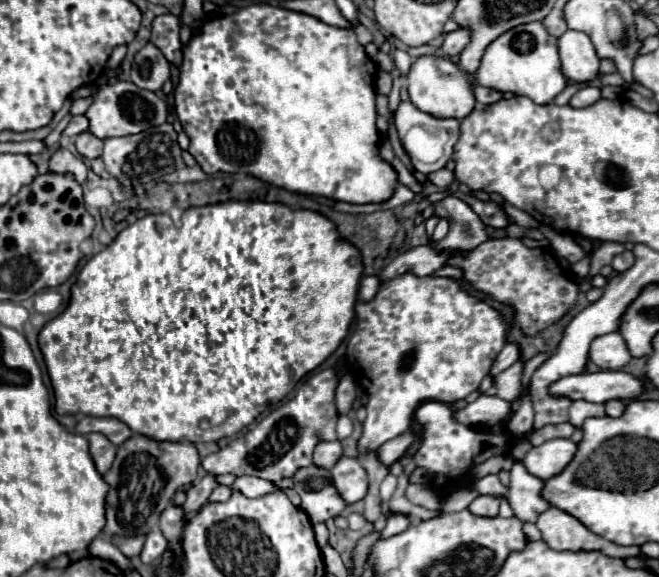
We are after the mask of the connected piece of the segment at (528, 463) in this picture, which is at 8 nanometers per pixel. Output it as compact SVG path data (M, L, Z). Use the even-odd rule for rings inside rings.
M569 438L547 440L541 446L533 446L525 454L523 464L533 476L547 480L547 478L559 474L569 464L575 450L577 450L577 444L571 442Z

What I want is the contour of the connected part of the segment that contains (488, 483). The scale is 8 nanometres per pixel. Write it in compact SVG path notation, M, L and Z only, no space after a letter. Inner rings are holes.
M487 474L475 482L479 494L493 494L493 496L507 496L507 488L499 482L497 474Z

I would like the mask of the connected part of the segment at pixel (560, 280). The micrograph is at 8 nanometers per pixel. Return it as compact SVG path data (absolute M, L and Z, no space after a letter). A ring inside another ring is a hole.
M487 240L473 252L453 256L447 264L463 268L465 280L471 282L479 292L491 294L495 300L515 306L517 324L525 334L531 336L551 326L567 310L571 310L579 294L579 286L563 274L557 260L547 250L527 248L521 244L521 240Z

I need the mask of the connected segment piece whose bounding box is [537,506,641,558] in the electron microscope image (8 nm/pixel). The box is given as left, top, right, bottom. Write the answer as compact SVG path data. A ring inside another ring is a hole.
M555 506L539 516L537 528L541 530L547 546L553 550L599 550L613 558L631 558L641 554L639 546L619 546L589 532L589 528L585 528L577 518Z

